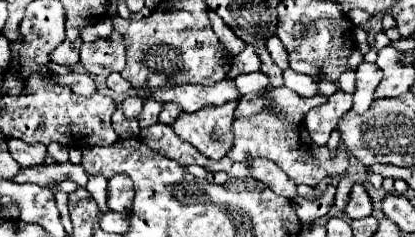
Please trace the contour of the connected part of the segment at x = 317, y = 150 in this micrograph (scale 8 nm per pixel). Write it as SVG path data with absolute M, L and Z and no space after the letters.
M257 114L251 120L235 120L233 122L235 146L227 152L231 160L247 160L247 158L269 158L273 160L295 184L317 186L329 174L343 174L347 168L347 154L337 150L329 152L325 146L315 146L303 124L285 126L281 120L269 114Z

